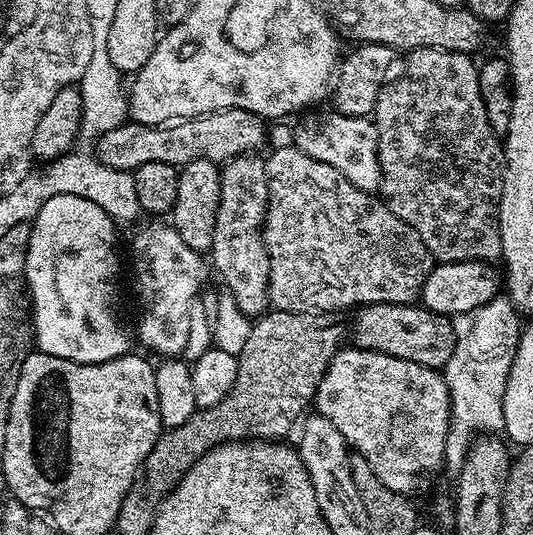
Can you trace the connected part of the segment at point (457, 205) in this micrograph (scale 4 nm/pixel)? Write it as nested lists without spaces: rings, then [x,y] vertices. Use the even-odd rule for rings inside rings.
[[[422,47],[409,49],[404,61],[404,70],[400,78],[389,80],[380,90],[374,110],[374,124],[378,131],[378,163],[380,164],[379,192],[388,209],[398,215],[398,219],[406,222],[412,230],[426,243],[437,262],[445,261],[487,261],[496,263],[500,256],[500,192],[504,186],[504,147],[501,138],[490,127],[490,119],[486,119],[486,103],[482,103],[482,91],[478,87],[480,70],[477,62],[469,54],[439,49],[438,47]]]

